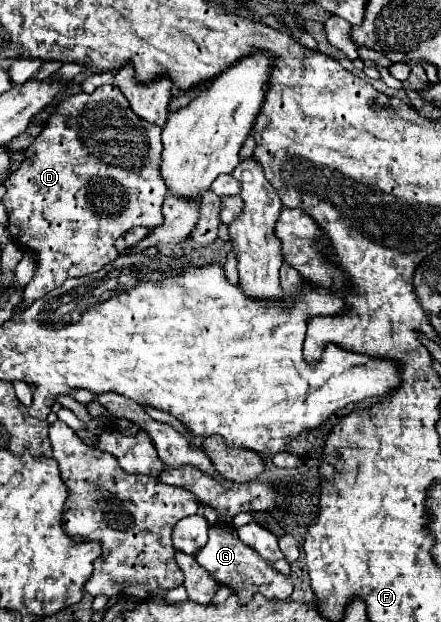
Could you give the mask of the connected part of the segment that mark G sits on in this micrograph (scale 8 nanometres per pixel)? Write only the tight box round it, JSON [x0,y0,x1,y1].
[196,523,292,601]

